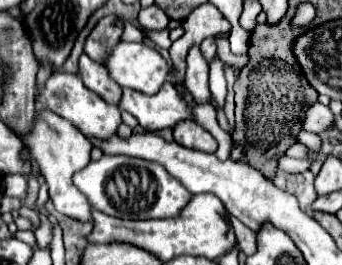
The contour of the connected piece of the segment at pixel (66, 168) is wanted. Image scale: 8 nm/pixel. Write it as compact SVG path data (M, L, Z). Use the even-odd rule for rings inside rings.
M49 109L35 113L33 129L25 135L23 143L29 145L31 157L37 161L39 171L49 185L49 197L55 209L67 217L73 217L79 221L91 221L91 205L87 197L73 185L73 173L83 169L89 163L89 153L93 149L93 143L83 133L79 133L75 125L57 117Z

